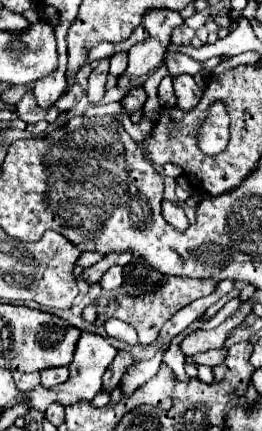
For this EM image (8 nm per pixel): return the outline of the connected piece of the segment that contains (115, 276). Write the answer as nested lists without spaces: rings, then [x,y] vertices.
[[[122,267],[108,269],[100,281],[106,281],[106,291],[116,291],[118,287],[122,287]]]

